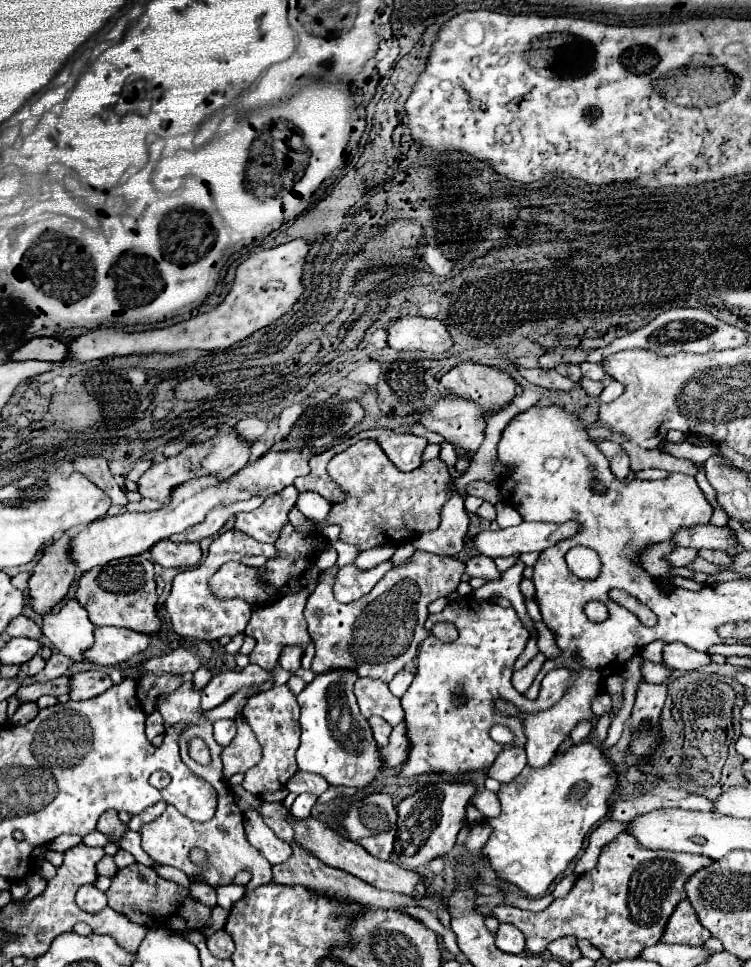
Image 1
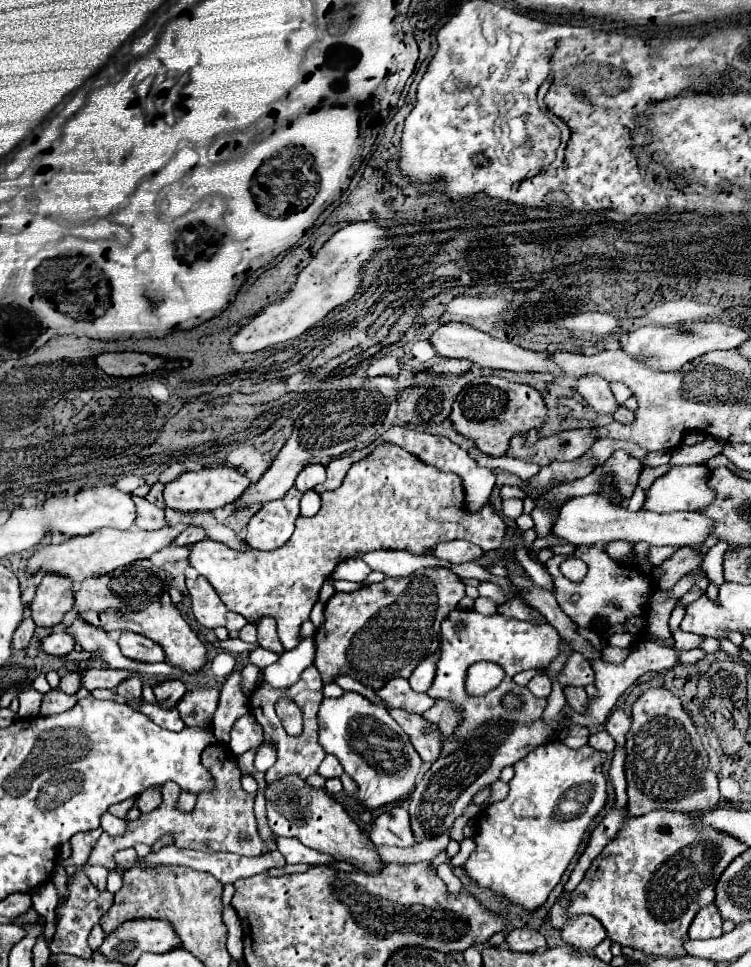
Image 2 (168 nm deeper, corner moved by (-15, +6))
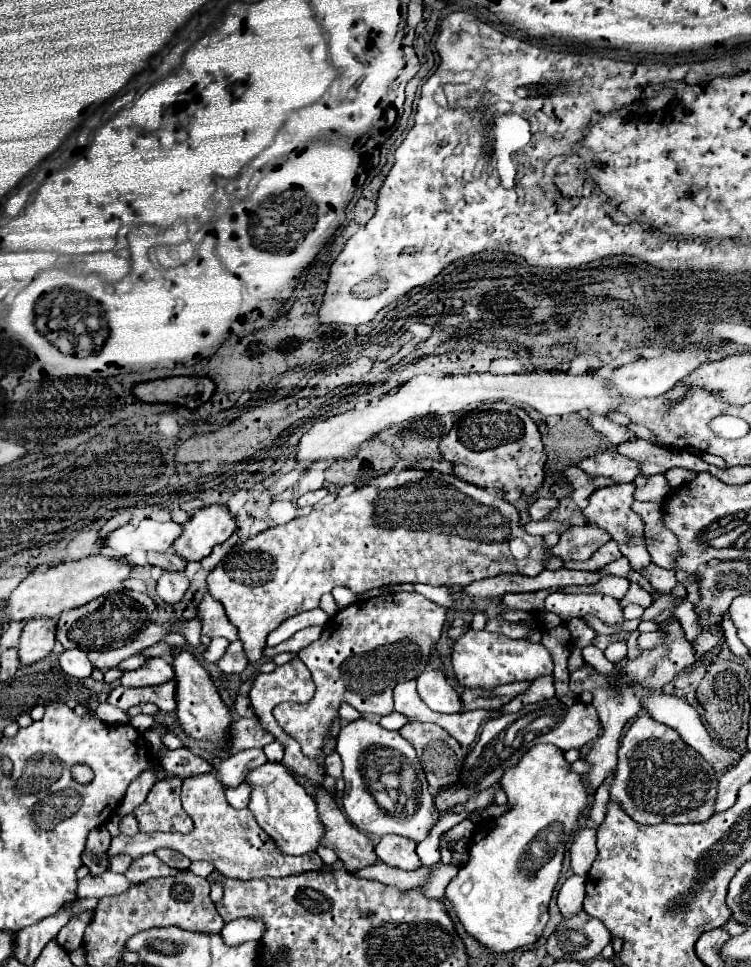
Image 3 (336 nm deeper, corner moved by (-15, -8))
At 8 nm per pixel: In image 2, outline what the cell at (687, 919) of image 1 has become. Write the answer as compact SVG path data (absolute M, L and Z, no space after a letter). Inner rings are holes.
M711 903L707 907L703 907L691 927L689 927L689 937L691 939L711 939L711 937L719 937L723 931L721 931L721 915L717 911L717 907Z

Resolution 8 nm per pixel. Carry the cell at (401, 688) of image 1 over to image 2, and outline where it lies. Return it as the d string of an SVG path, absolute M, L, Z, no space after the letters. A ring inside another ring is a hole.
M427 657L421 665L417 665L417 669L411 673L409 683L413 691L427 691L431 687L431 681L435 677L435 657Z

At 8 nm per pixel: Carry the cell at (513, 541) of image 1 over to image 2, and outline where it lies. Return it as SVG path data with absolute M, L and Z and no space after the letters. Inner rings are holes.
M599 493L595 495L583 495L583 497L573 497L561 507L559 517L555 519L551 527L551 535L571 543L571 545L591 545L591 543L609 543L609 541L647 541L649 545L695 545L703 547L705 539L713 535L715 521L711 521L703 513L649 513L649 511L639 511L631 513L625 505L613 505Z

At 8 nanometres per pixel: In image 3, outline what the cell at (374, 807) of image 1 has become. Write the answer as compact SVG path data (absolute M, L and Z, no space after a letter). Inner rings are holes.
M385 835L375 845L375 853L389 867L399 867L405 871L415 871L421 867L421 861L415 853L415 843L399 835Z

